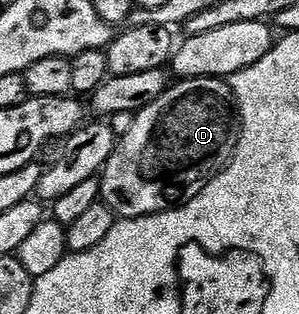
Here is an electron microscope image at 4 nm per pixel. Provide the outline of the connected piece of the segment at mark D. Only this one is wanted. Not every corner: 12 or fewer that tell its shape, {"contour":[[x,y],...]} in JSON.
{"contour":[[178,79],[100,172],[120,219],[180,207],[239,134],[227,80]]}

